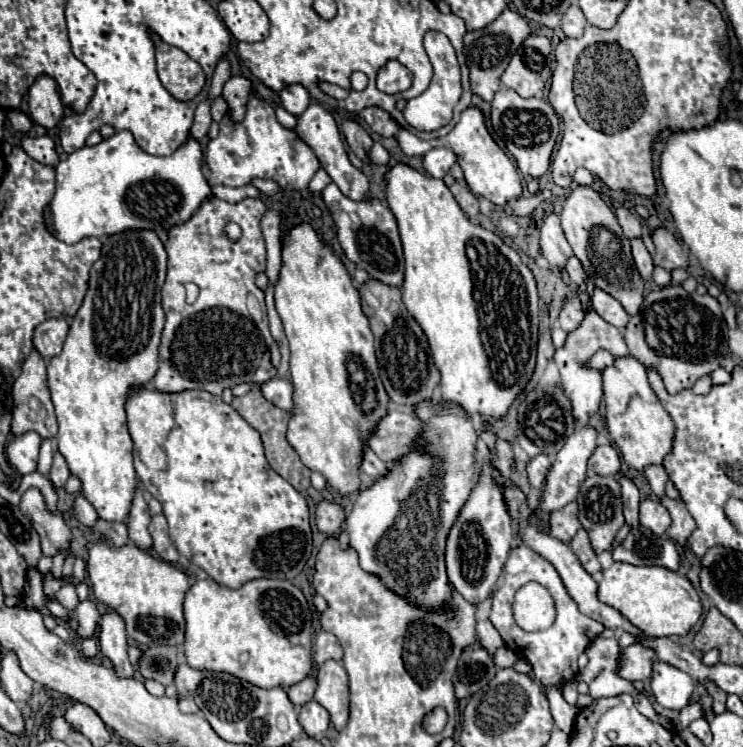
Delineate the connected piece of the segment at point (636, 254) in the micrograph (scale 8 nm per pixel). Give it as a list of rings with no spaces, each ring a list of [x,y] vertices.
[[[634,239],[630,245],[632,245],[634,265],[636,265],[642,281],[650,281],[652,279],[652,271],[654,271],[654,263],[652,263],[652,257],[650,257],[646,245],[642,243],[642,239]]]

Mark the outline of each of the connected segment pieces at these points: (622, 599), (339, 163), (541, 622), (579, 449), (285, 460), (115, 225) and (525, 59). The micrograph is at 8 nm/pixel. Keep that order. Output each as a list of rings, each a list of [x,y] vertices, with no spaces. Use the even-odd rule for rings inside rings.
[[[612,563],[602,573],[604,573],[604,577],[598,583],[598,599],[602,603],[614,607],[616,611],[620,611],[634,627],[638,627],[648,637],[676,637],[676,635],[682,637],[698,623],[698,619],[702,615],[702,605],[700,605],[700,597],[698,597],[696,589],[680,573],[674,573],[664,567],[656,567],[656,565],[654,567],[636,567],[630,563]]]
[[[310,103],[308,109],[298,117],[298,127],[296,127],[296,133],[302,137],[302,141],[306,141],[306,145],[310,145],[310,149],[314,151],[314,155],[318,157],[320,165],[326,169],[326,173],[330,175],[330,179],[338,185],[338,189],[350,197],[352,201],[362,201],[368,193],[368,179],[362,171],[358,171],[350,161],[348,161],[348,155],[346,155],[346,149],[342,145],[342,139],[340,139],[340,133],[338,133],[338,125],[332,117],[330,111],[326,111],[322,105],[318,103]]]
[[[536,582],[523,586],[523,594],[517,594],[514,619],[524,631],[542,631],[554,623],[554,599],[548,590]]]
[[[590,425],[574,431],[574,433],[566,439],[564,447],[558,451],[556,461],[554,461],[554,465],[552,465],[548,477],[546,477],[546,487],[544,487],[542,505],[540,505],[544,511],[552,513],[552,511],[564,507],[566,503],[570,503],[570,501],[574,501],[574,499],[578,497],[578,489],[580,489],[582,481],[586,479],[588,459],[590,459],[590,455],[592,455],[594,449],[596,449],[596,439],[598,439],[598,431],[596,431],[594,427],[590,427]]]
[[[246,393],[244,397],[234,397],[232,407],[262,435],[268,465],[278,475],[282,475],[296,491],[306,491],[310,487],[310,469],[306,469],[306,465],[302,465],[300,457],[294,453],[290,443],[286,441],[286,425],[288,425],[290,413],[278,409],[276,405],[270,405],[270,401],[266,401],[266,399],[250,399],[250,393]]]
[[[118,131],[94,147],[82,147],[70,153],[56,165],[56,193],[48,209],[52,213],[56,237],[64,243],[78,243],[84,237],[114,235],[126,229],[168,231],[174,225],[186,223],[210,197],[212,189],[202,175],[202,149],[194,137],[170,157],[154,157],[138,147],[130,131]]]
[[[530,35],[512,55],[502,73],[502,85],[514,89],[520,97],[536,97],[550,81],[552,67],[554,55],[550,41],[540,35]]]

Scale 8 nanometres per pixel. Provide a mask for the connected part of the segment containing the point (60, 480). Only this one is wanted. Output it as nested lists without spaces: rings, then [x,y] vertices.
[[[56,451],[56,453],[54,453],[52,471],[50,471],[50,481],[54,483],[54,487],[56,487],[56,489],[60,489],[60,487],[64,487],[64,485],[66,485],[68,477],[70,477],[70,469],[68,469],[68,465],[66,465],[64,457]]]

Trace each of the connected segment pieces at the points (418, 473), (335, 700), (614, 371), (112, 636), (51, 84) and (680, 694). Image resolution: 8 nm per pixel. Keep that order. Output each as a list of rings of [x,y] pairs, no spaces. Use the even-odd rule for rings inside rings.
[[[424,401],[416,415],[426,421],[422,439],[428,443],[428,451],[410,451],[386,477],[362,489],[346,517],[346,531],[366,573],[374,573],[410,605],[434,611],[446,609],[452,597],[444,565],[446,537],[476,485],[476,431],[458,405],[434,407]],[[436,409],[438,415],[434,415]]]
[[[326,661],[318,669],[318,689],[314,699],[330,713],[336,731],[342,731],[348,721],[348,675],[340,661]]]
[[[630,355],[620,357],[614,361],[612,367],[604,369],[602,379],[608,433],[622,453],[624,461],[638,473],[642,473],[646,465],[660,465],[674,443],[674,421],[662,409],[658,397],[654,395],[646,377],[646,367]]]
[[[108,611],[102,615],[102,633],[98,637],[100,651],[106,655],[106,659],[112,663],[114,673],[118,677],[134,677],[134,667],[128,661],[128,643],[126,643],[126,631],[124,621],[116,613]]]
[[[40,75],[28,91],[28,107],[32,113],[32,119],[46,127],[56,129],[56,125],[62,119],[64,105],[58,91],[58,83],[50,75]]]
[[[662,661],[654,663],[652,671],[652,693],[656,701],[670,711],[684,709],[694,691],[694,681],[688,673],[682,673],[680,669],[674,669],[672,665],[666,665]]]

